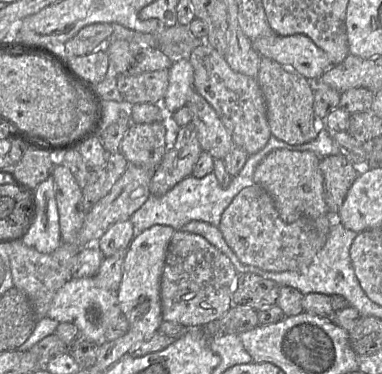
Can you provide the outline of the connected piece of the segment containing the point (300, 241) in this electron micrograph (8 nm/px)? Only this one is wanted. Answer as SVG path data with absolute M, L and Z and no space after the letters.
M253 184L235 196L223 212L218 228L228 247L243 264L270 272L302 271L325 245L334 218L331 215L317 219L302 217L293 223L285 223L272 197Z

